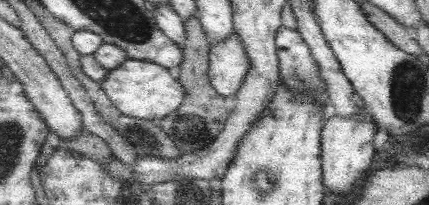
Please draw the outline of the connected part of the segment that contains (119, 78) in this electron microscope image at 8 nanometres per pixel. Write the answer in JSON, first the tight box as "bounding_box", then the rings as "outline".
{"bounding_box":[79,56,185,120],"outline":[[[81,56],[79,58],[81,64],[81,72],[91,78],[93,82],[101,84],[101,90],[105,92],[105,96],[109,98],[109,102],[123,114],[129,118],[137,118],[137,120],[163,120],[167,118],[173,110],[177,110],[183,102],[185,90],[181,86],[181,82],[173,76],[169,76],[167,68],[157,66],[153,62],[139,62],[139,60],[125,60],[121,66],[117,66],[115,70],[105,70],[101,68],[93,56]]]}

